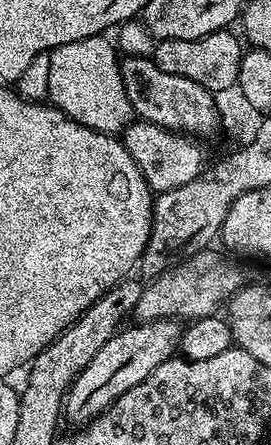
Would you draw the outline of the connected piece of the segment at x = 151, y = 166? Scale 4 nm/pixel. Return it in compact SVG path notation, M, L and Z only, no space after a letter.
M141 119L133 120L123 129L120 140L155 194L172 191L172 187L184 187L184 183L192 183L192 179L196 179L208 164L206 153L198 146L201 144L195 138L185 133L174 133L164 127L156 127Z

